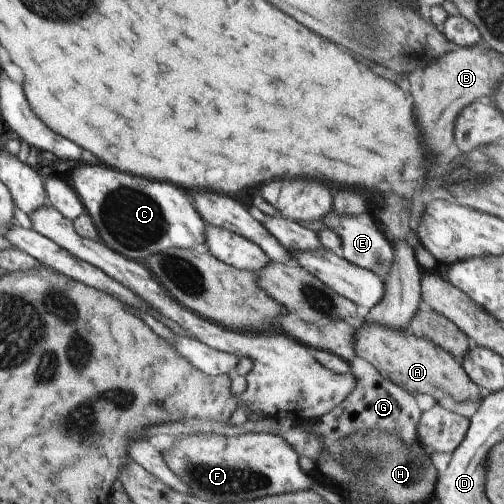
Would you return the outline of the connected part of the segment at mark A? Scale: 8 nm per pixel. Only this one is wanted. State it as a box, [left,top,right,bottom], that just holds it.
[353,322,479,404]

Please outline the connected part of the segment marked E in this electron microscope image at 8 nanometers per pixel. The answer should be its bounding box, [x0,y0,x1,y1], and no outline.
[322,207,393,281]

